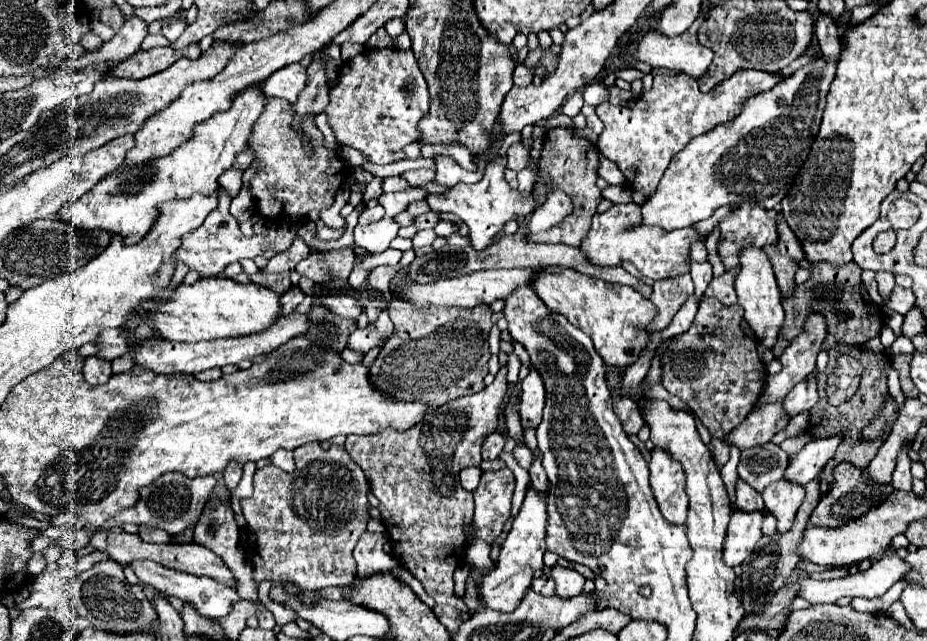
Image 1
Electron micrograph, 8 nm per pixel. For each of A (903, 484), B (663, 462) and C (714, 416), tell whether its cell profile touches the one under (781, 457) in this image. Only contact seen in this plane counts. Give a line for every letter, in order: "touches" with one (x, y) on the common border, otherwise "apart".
A: apart
B: apart
C: apart

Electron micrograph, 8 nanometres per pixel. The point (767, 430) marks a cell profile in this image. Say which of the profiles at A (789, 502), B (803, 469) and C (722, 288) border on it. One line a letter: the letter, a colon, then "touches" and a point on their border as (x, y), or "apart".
A: apart
B: apart
C: apart

